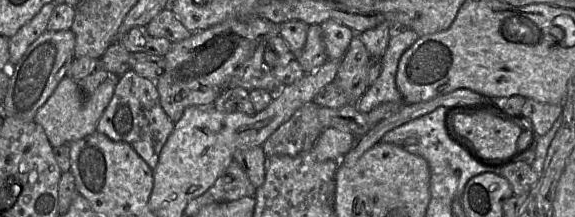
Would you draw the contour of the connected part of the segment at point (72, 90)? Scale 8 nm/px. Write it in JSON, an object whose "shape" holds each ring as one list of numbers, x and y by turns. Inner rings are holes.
{"shape":[[64,77,45,104,37,111,34,121,45,131,53,148,82,139,97,131,98,122,110,103,115,83,108,77,91,95,84,95,72,79]]}

